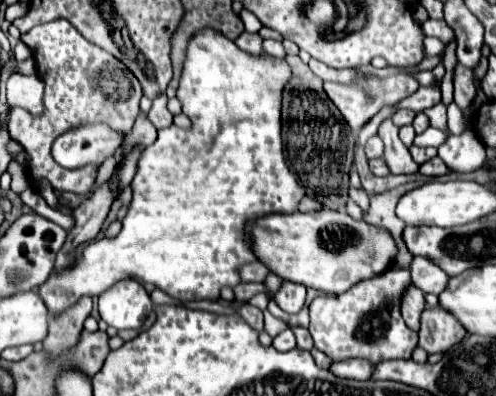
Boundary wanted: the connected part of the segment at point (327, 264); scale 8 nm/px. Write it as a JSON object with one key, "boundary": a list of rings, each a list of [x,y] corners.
{"boundary":[[[317,210],[317,212],[293,212],[293,214],[271,214],[261,218],[259,222],[251,224],[251,238],[255,240],[255,254],[257,258],[271,268],[273,274],[281,276],[283,280],[303,284],[307,288],[321,290],[325,294],[343,294],[351,286],[375,278],[387,272],[397,254],[395,240],[387,230],[379,230],[379,226],[369,226],[365,220],[355,220],[343,210]]]}

